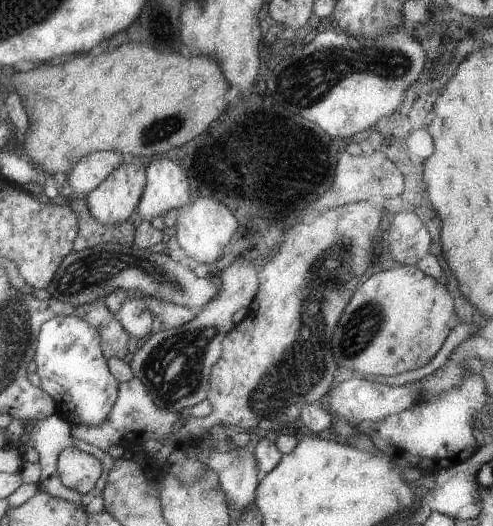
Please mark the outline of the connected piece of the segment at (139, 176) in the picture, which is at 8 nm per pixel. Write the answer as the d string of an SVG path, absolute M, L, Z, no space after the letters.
M127 160L119 167L115 167L115 171L111 171L93 191L85 195L89 215L101 225L113 225L113 223L125 221L135 211L137 203L139 203L139 198L145 187L145 173L146 169L143 167L143 163L139 163L138 160L133 163Z

